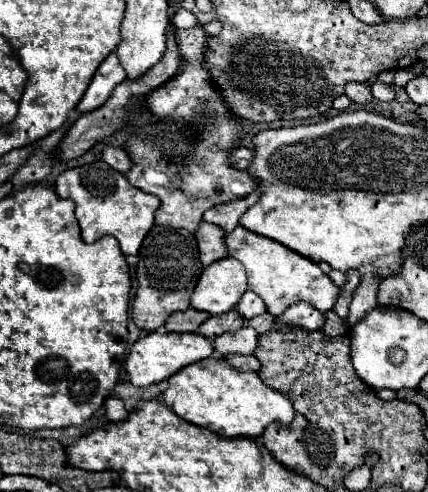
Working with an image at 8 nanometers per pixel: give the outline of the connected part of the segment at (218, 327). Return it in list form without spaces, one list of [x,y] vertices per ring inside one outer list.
[[[232,309],[232,311],[224,313],[224,315],[214,315],[214,317],[210,317],[206,323],[200,325],[198,333],[200,333],[202,337],[214,341],[214,337],[218,337],[218,335],[222,335],[222,333],[236,333],[236,331],[242,327],[242,323],[244,323],[244,319],[238,317],[238,311],[236,311],[236,309]]]

